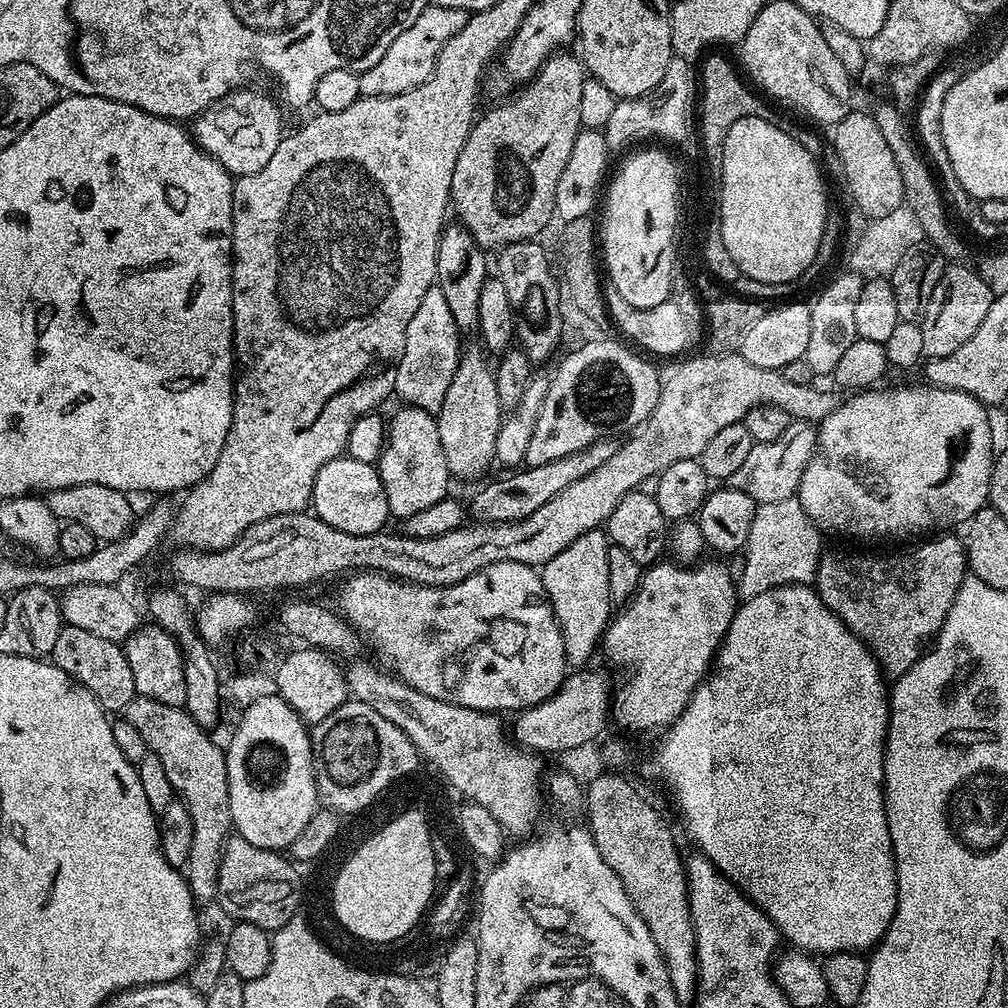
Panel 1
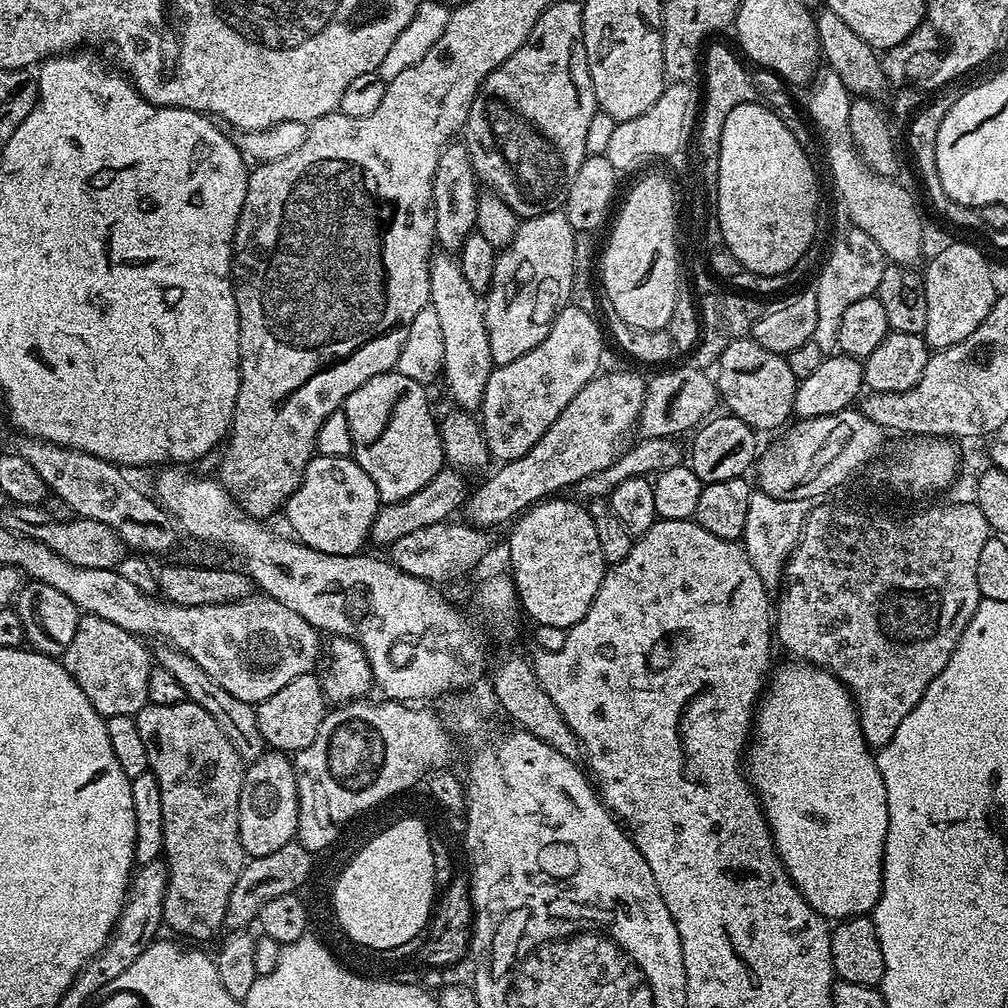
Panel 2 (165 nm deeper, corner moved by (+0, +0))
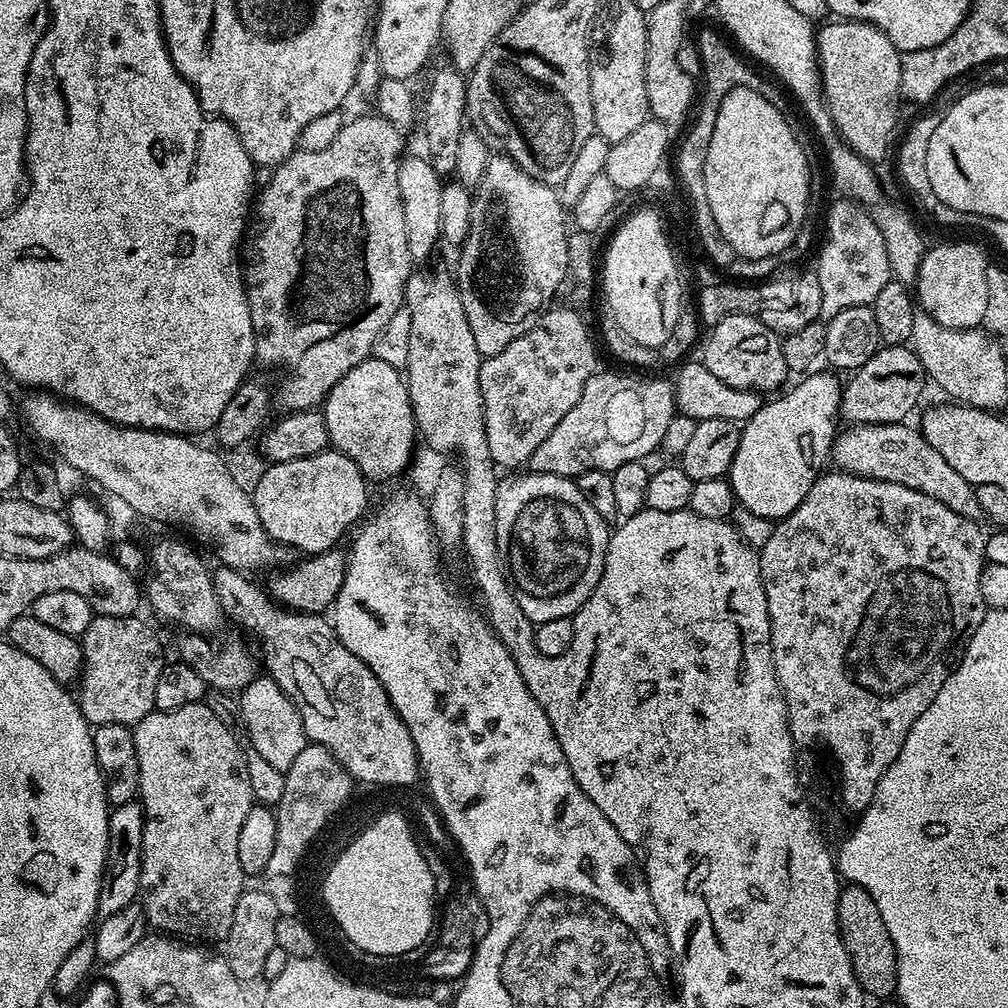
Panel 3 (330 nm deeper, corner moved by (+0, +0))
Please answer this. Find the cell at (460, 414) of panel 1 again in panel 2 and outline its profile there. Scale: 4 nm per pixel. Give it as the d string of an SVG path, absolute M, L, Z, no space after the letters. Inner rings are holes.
M440 250L429 259L430 294L428 302L438 314L438 323L442 330L442 350L444 366L442 377L457 409L479 409L486 382L494 367L490 358L490 340L486 338L486 324L481 297L470 290L470 282L462 274L459 263L449 253Z

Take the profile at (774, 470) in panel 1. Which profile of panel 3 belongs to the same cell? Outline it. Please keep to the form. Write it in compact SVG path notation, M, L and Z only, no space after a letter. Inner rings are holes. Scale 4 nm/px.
M901 422L898 424L854 424L845 427L845 432L843 429L832 441L831 467L855 476L865 476L882 482L898 482L898 486L910 486L910 490L930 494L930 498L942 502L942 506L950 506L954 514L962 514L962 518L979 521L982 517L982 506L978 506L974 485L966 482L966 478L962 478L962 474L958 474L958 470L954 470L954 466L950 466L950 462L946 462L946 458L942 458L942 454L938 454L934 446L930 446L930 442L926 442L924 435L913 425L911 428L910 425L911 423Z

